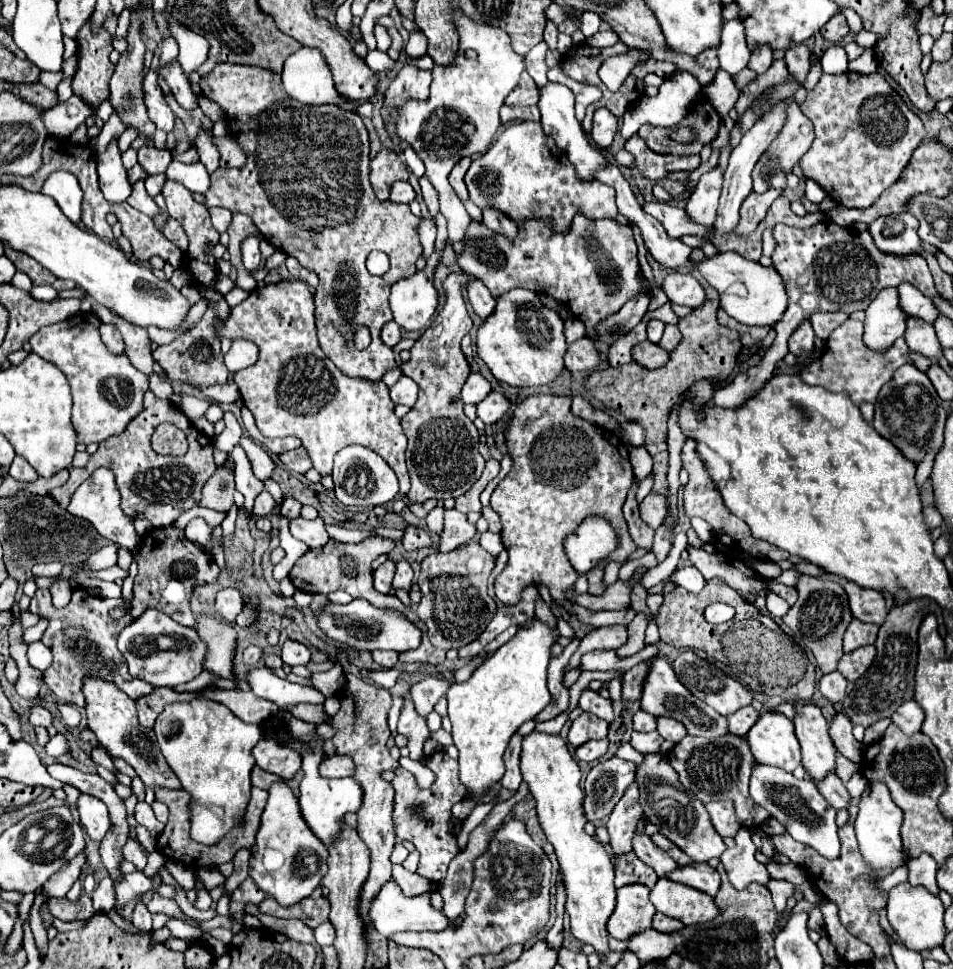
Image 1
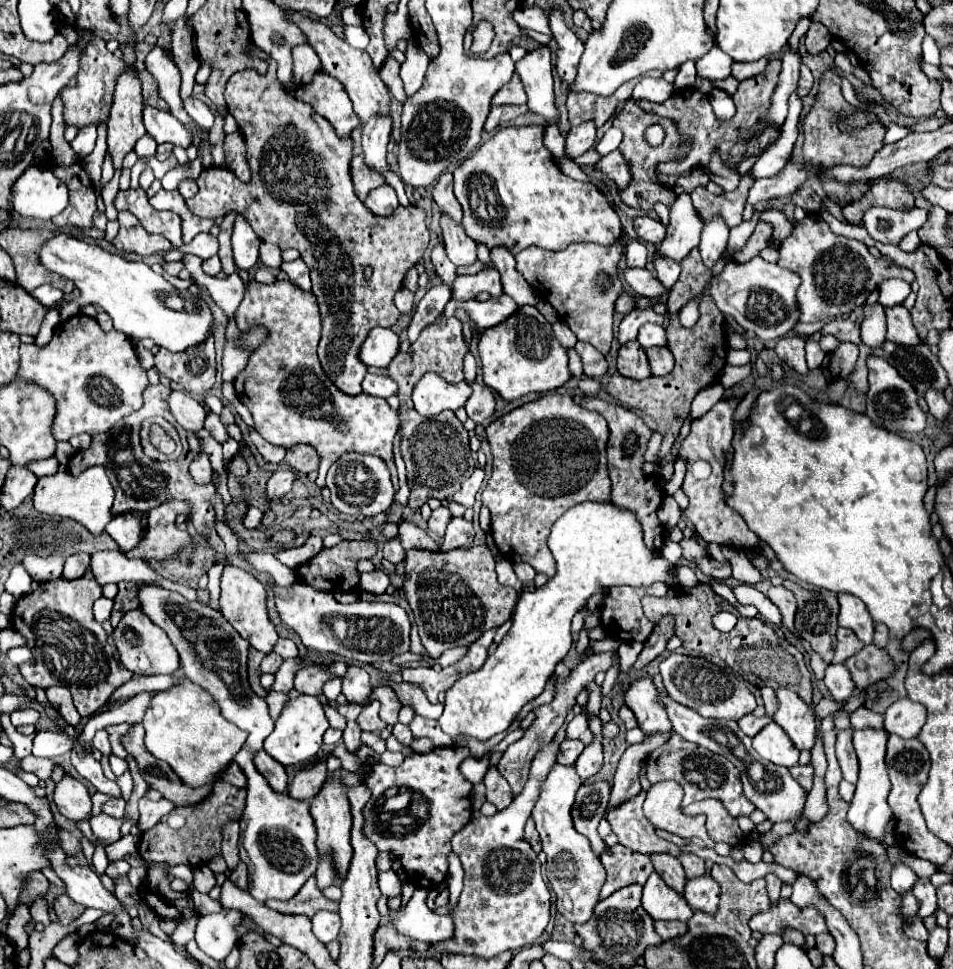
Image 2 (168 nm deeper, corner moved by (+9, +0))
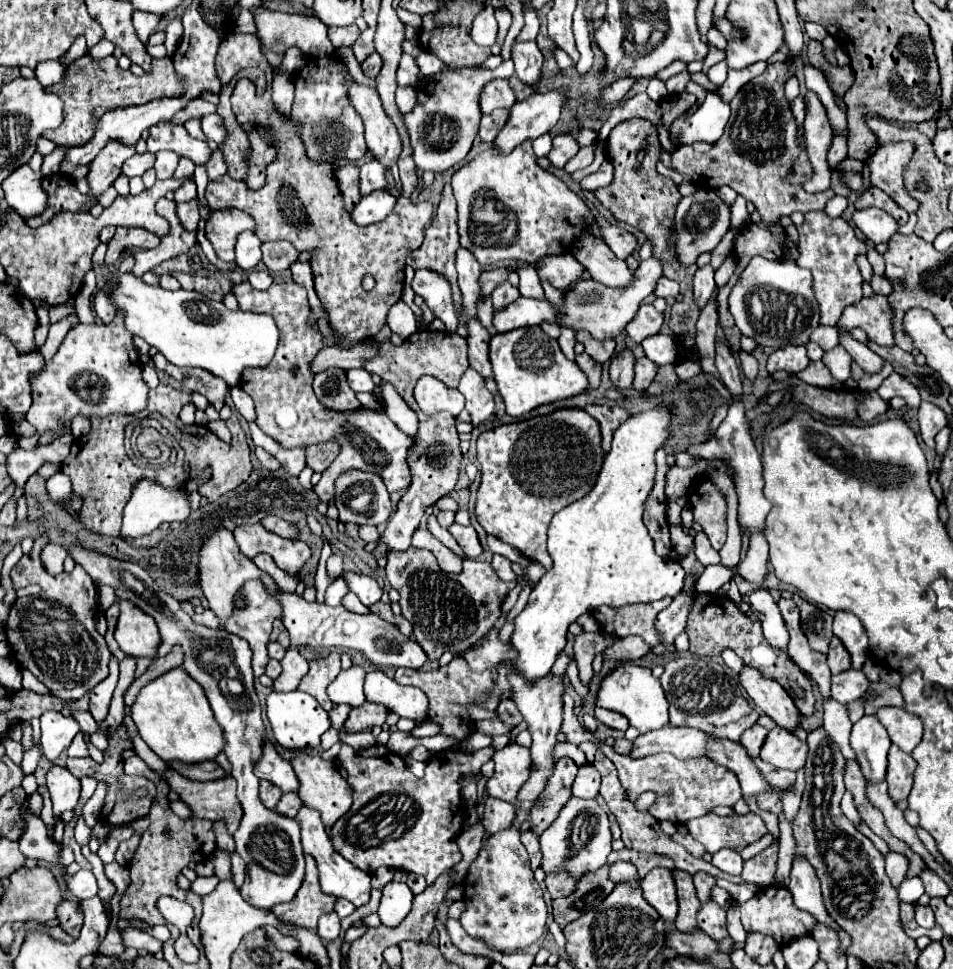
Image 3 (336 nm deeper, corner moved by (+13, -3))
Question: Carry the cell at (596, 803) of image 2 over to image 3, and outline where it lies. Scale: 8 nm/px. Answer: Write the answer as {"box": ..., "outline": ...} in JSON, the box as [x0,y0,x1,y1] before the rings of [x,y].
{"box":[540,796,612,876],"outline":[[[572,796],[564,808],[560,810],[560,816],[540,834],[542,844],[542,868],[544,872],[552,870],[572,870],[574,876],[584,876],[588,870],[598,870],[604,866],[610,848],[612,836],[610,836],[610,820],[606,812],[600,808],[596,800],[584,800]]]}

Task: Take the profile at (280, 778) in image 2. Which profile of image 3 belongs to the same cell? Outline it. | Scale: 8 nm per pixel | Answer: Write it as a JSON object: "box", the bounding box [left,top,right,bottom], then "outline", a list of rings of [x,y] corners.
{"box":[260,780,282,808],"outline":[[[262,780],[262,782],[260,782],[260,800],[264,802],[264,806],[276,808],[280,796],[282,796],[282,790],[280,790],[276,784],[272,784],[272,782],[268,782],[268,780]]]}

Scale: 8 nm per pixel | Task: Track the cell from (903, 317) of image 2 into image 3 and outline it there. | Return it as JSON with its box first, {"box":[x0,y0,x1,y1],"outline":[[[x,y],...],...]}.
{"box":[838,296,894,346],"outline":[[[886,296],[862,298],[858,304],[848,306],[838,320],[838,330],[850,330],[854,326],[862,328],[868,338],[880,346],[894,346],[894,310]]]}

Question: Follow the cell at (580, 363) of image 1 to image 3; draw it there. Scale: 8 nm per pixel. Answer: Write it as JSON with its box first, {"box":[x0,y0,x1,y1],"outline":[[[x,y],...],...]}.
{"box":[576,352,602,388],"outline":[[[582,352],[582,354],[576,356],[576,364],[578,364],[578,366],[582,368],[582,372],[588,376],[590,386],[592,386],[592,388],[598,388],[598,384],[600,384],[600,374],[602,374],[602,366],[596,364],[586,352]]]}

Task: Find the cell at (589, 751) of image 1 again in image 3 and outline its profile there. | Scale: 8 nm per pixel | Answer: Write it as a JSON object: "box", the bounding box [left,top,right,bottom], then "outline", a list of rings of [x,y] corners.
{"box":[572,762,600,798],"outline":[[[590,762],[582,764],[572,784],[572,794],[578,798],[596,798],[598,788],[600,788],[600,774]]]}

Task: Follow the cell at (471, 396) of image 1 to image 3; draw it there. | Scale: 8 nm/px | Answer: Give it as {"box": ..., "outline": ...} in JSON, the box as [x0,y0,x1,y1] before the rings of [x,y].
{"box":[414,376,464,416],"outline":[[[422,376],[416,382],[414,398],[426,416],[438,412],[450,412],[452,416],[458,416],[464,410],[464,396],[434,376]]]}

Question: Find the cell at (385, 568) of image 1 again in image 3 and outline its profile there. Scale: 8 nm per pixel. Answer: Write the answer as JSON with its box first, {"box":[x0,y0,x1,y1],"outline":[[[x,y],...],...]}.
{"box":[342,570,384,606],"outline":[[[354,570],[344,572],[342,580],[346,582],[348,590],[354,592],[360,598],[360,602],[364,606],[370,606],[370,604],[378,602],[380,596],[382,596],[382,592],[384,592],[382,586],[378,584],[378,580],[374,576],[364,576],[364,574],[358,574]]]}

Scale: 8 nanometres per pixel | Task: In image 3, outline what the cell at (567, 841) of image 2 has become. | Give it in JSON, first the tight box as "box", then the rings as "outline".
{"box":[544,870,578,899],"outline":[[[560,870],[560,872],[548,872],[544,884],[552,899],[566,898],[568,894],[572,894],[576,890],[578,880],[568,870]]]}

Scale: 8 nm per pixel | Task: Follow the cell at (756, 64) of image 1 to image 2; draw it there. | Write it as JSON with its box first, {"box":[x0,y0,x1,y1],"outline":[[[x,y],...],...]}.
{"box":[732,59,768,81],"outline":[[[758,59],[754,63],[732,63],[732,77],[738,79],[738,81],[744,81],[744,79],[750,79],[758,73],[762,73],[768,65],[768,59]]]}

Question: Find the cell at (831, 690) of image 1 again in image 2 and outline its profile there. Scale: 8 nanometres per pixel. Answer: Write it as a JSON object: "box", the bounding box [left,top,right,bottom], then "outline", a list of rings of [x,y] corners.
{"box":[824,665,856,701],"outline":[[[830,665],[826,669],[826,677],[824,677],[824,685],[828,687],[832,699],[836,701],[846,701],[850,699],[850,695],[856,689],[856,683],[850,675],[850,671],[844,665]]]}

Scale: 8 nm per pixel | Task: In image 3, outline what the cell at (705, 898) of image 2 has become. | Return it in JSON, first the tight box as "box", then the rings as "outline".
{"box":[696,900,728,940],"outline":[[[714,900],[700,904],[696,920],[698,920],[700,930],[706,932],[710,938],[720,940],[720,938],[728,936],[728,932],[726,932],[726,910],[722,910]]]}

